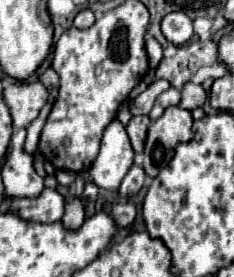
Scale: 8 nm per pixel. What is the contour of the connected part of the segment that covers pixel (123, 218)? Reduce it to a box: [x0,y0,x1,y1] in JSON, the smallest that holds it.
[113,203,137,227]

